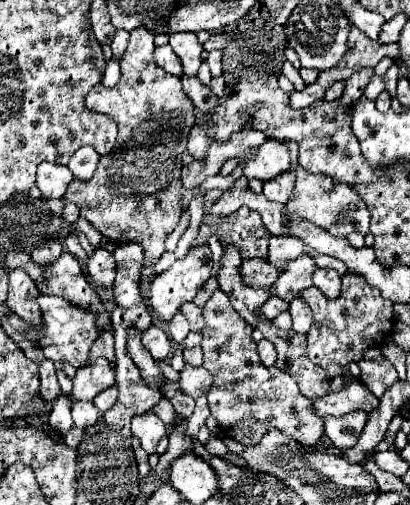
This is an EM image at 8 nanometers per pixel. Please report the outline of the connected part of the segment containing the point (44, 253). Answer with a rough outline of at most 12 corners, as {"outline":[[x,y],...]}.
{"outline":[[48,239],[30,251],[36,265],[50,265],[60,257],[58,239]]}

